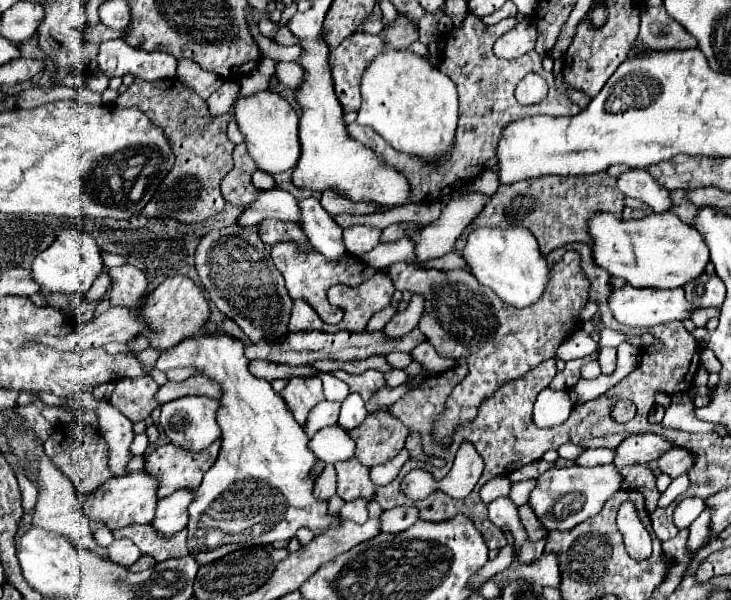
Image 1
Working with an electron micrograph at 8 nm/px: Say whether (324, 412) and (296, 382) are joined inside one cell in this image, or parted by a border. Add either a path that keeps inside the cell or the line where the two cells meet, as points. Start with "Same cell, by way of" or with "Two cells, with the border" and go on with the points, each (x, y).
Two cells, with the border (304, 426), (306, 426), (306, 418), (308, 418), (310, 410), (313, 409), (315, 405), (318, 405), (321, 401), (326, 400)

